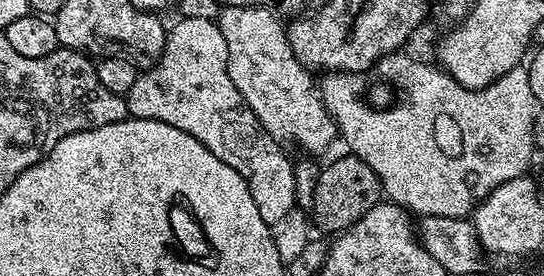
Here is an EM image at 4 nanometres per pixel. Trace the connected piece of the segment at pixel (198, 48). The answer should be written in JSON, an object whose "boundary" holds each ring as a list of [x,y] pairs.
{"boundary":[[[180,16],[174,26],[170,26],[167,42],[163,48],[163,56],[154,65],[144,68],[140,72],[137,83],[129,87],[125,94],[127,111],[131,117],[149,119],[169,123],[169,127],[177,127],[193,139],[200,141],[221,163],[229,163],[241,179],[249,187],[249,195],[253,195],[253,203],[257,203],[257,212],[261,219],[272,227],[278,226],[278,221],[283,221],[296,208],[294,175],[292,162],[271,161],[272,142],[261,138],[261,126],[255,120],[253,111],[241,103],[237,87],[233,87],[233,79],[229,79],[227,60],[229,47],[225,47],[225,35],[221,35],[218,24],[209,18],[187,18]]]}

